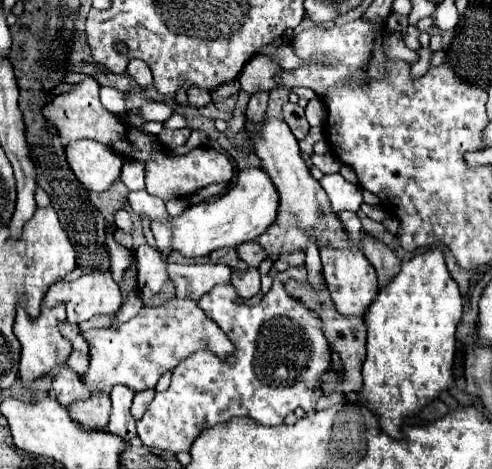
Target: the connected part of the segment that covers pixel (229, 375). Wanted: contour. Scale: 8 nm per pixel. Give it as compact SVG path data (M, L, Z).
M306 265L292 267L292 269L286 269L286 271L278 273L278 275L274 277L274 283L272 283L270 291L268 291L268 293L264 295L264 299L260 301L260 305L250 307L252 319L248 319L248 305L238 297L238 291L236 291L236 287L234 287L232 283L220 283L220 285L216 285L208 295L204 295L204 297L198 301L198 307L206 313L208 319L212 319L212 321L228 335L228 339L234 343L236 349L234 349L234 353L232 353L226 361L220 361L216 355L210 355L210 353L206 353L208 357L196 357L196 355L192 355L192 357L186 357L184 363L180 363L180 365L174 369L172 375L180 375L180 383L170 383L170 387L168 387L166 391L156 393L154 401L150 403L150 409L144 413L144 417L142 417L142 419L138 421L138 425L136 425L136 427L138 427L138 437L142 439L144 445L148 445L148 447L158 447L158 449L164 449L164 451L170 451L170 453L190 451L194 439L196 439L204 429L210 429L210 427L214 427L216 423L228 421L228 419L232 419L232 417L252 417L252 419L256 419L256 421L262 423L262 425L280 425L280 423L284 423L284 417L286 417L290 411L294 411L296 407L302 407L306 413L314 409L316 399L320 397L320 381L318 381L318 375L320 375L320 371L326 371L326 369L328 369L328 363L330 363L330 349L328 349L328 343L326 343L326 339L324 339L324 335L322 335L322 323L320 323L318 315L314 315L312 311L304 311L304 307L298 305L298 303L284 291L284 281L286 281L286 279L298 279L298 281L304 283L304 281L306 281Z

